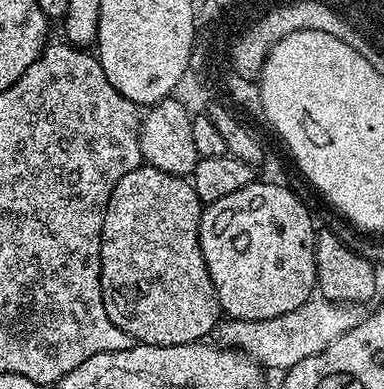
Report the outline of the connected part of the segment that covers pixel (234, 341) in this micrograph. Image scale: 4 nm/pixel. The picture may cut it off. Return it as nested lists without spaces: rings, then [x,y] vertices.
[[[312,295],[296,311],[288,311],[285,315],[276,315],[272,319],[256,319],[255,321],[219,320],[216,337],[223,346],[239,350],[257,361],[263,370],[291,369],[309,357],[322,353],[340,335],[352,331],[352,327],[360,327],[360,323],[368,316],[367,306],[353,301],[329,301],[327,297]]]

